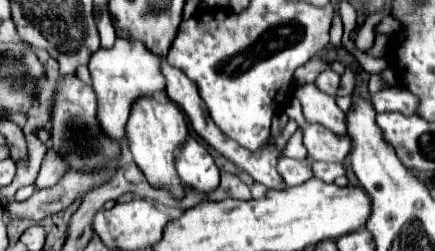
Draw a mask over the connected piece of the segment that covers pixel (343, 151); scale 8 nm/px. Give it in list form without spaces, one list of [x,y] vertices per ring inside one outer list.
[[[296,98],[290,100],[286,108],[288,118],[296,120],[296,124],[304,130],[304,146],[308,148],[308,158],[322,162],[344,162],[352,144],[348,144],[348,136],[336,136],[328,132],[322,124],[308,124],[302,116],[300,102]]]

